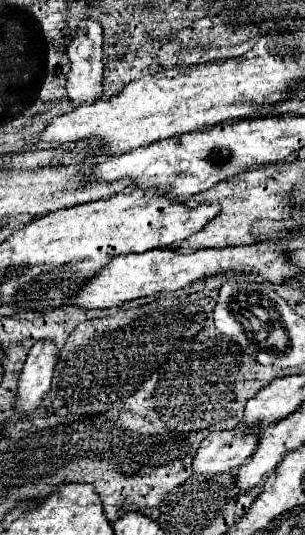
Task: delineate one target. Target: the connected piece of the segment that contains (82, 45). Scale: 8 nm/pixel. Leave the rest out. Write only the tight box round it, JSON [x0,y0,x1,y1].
[66,18,102,104]

